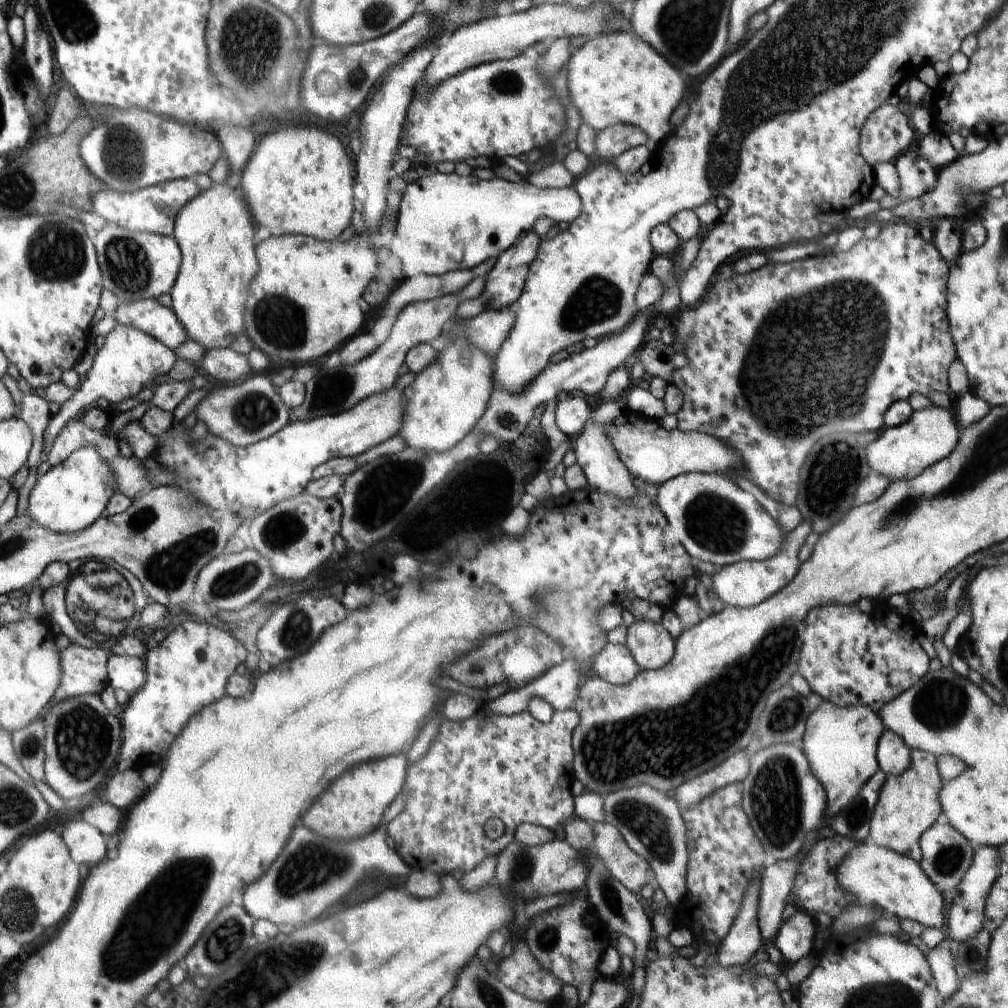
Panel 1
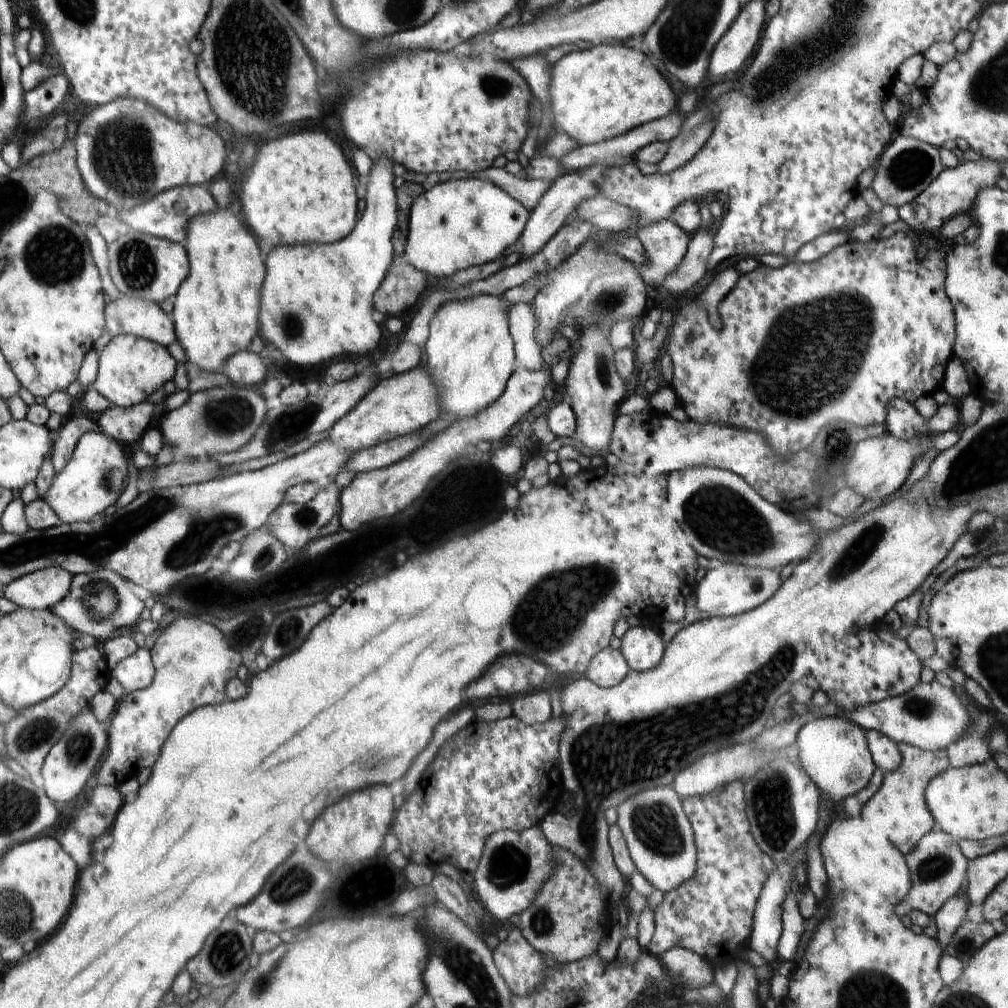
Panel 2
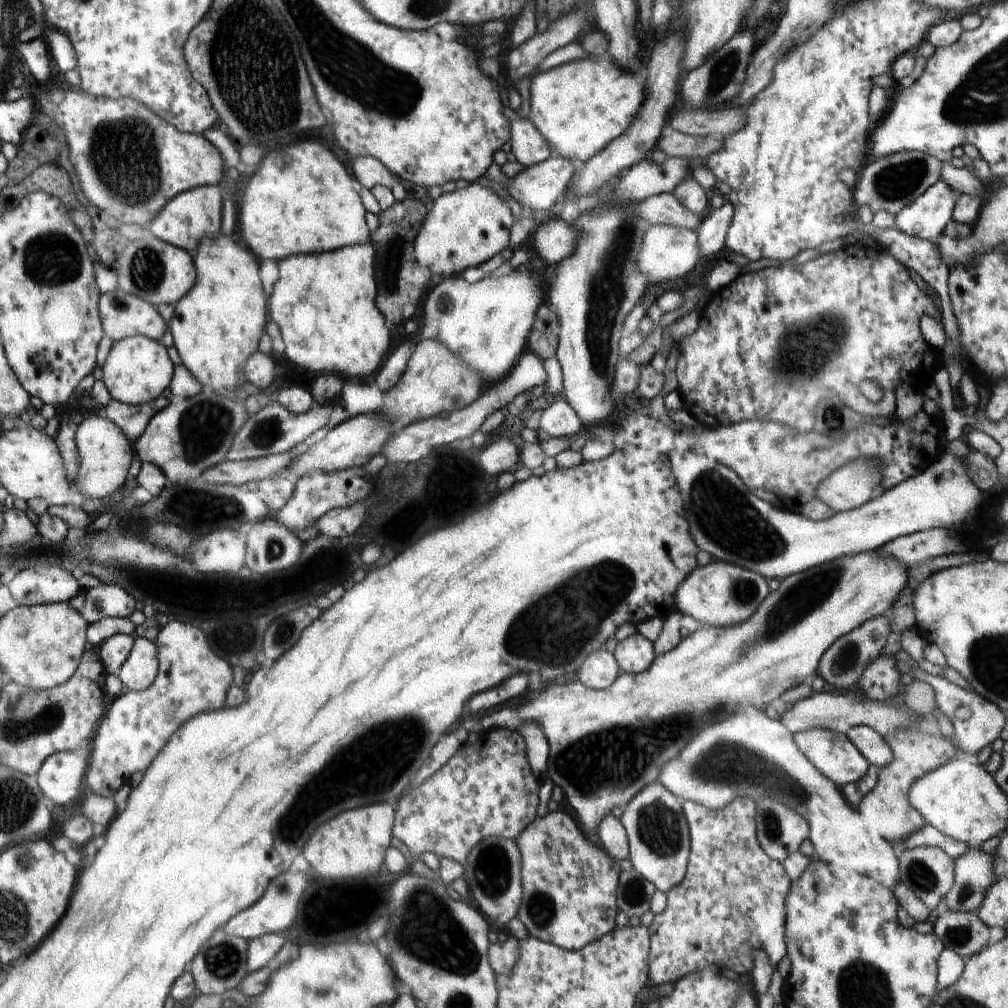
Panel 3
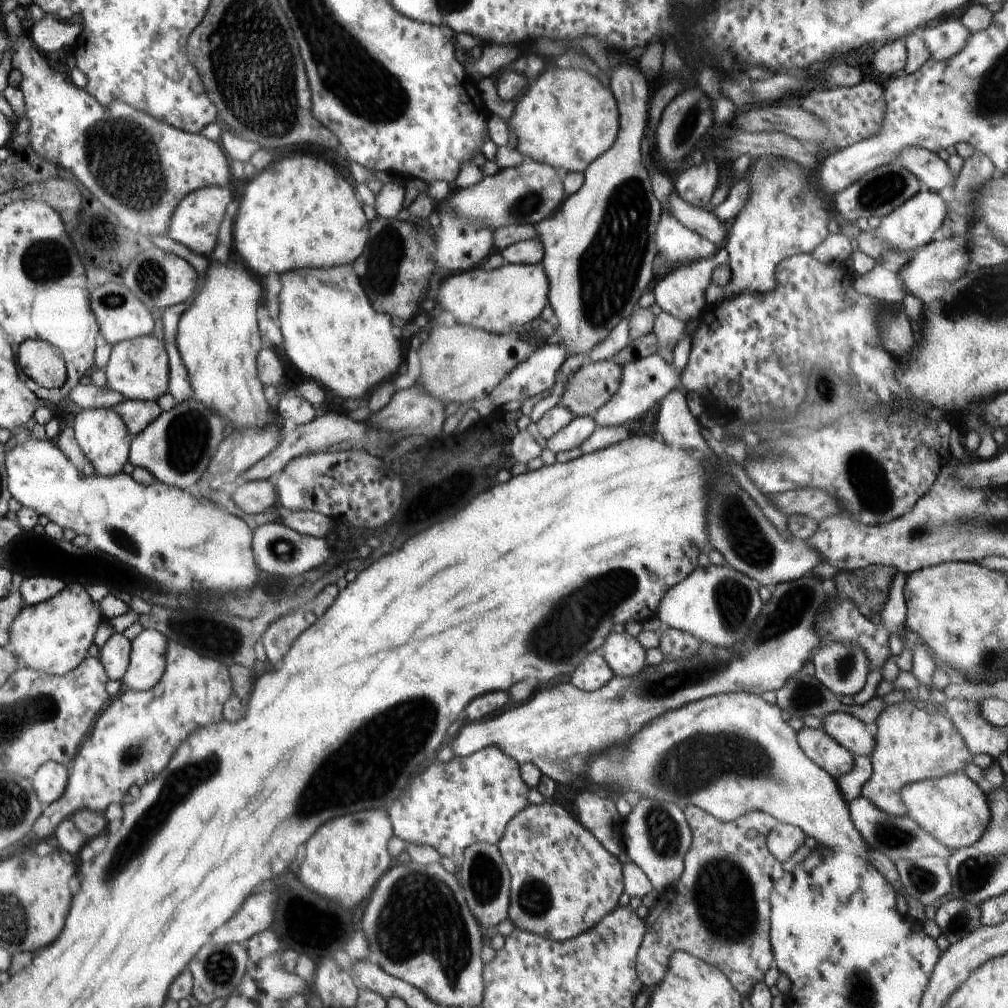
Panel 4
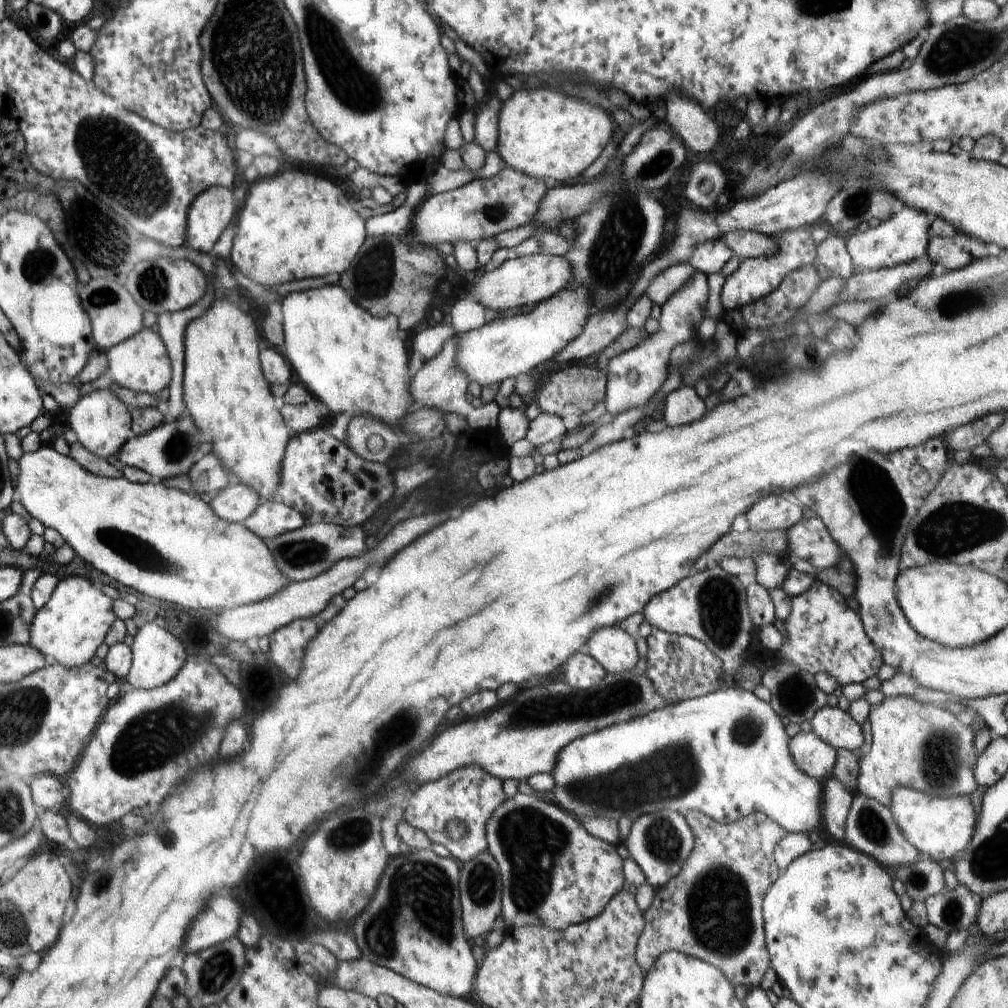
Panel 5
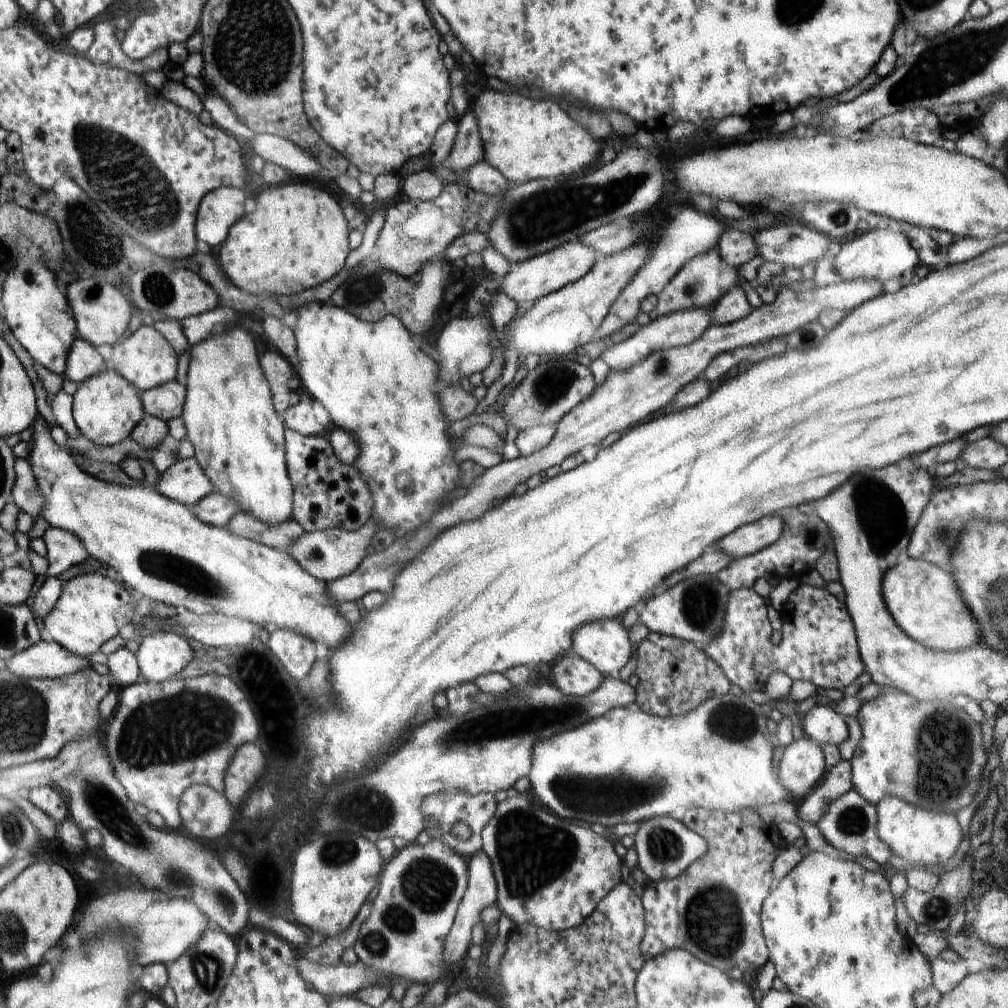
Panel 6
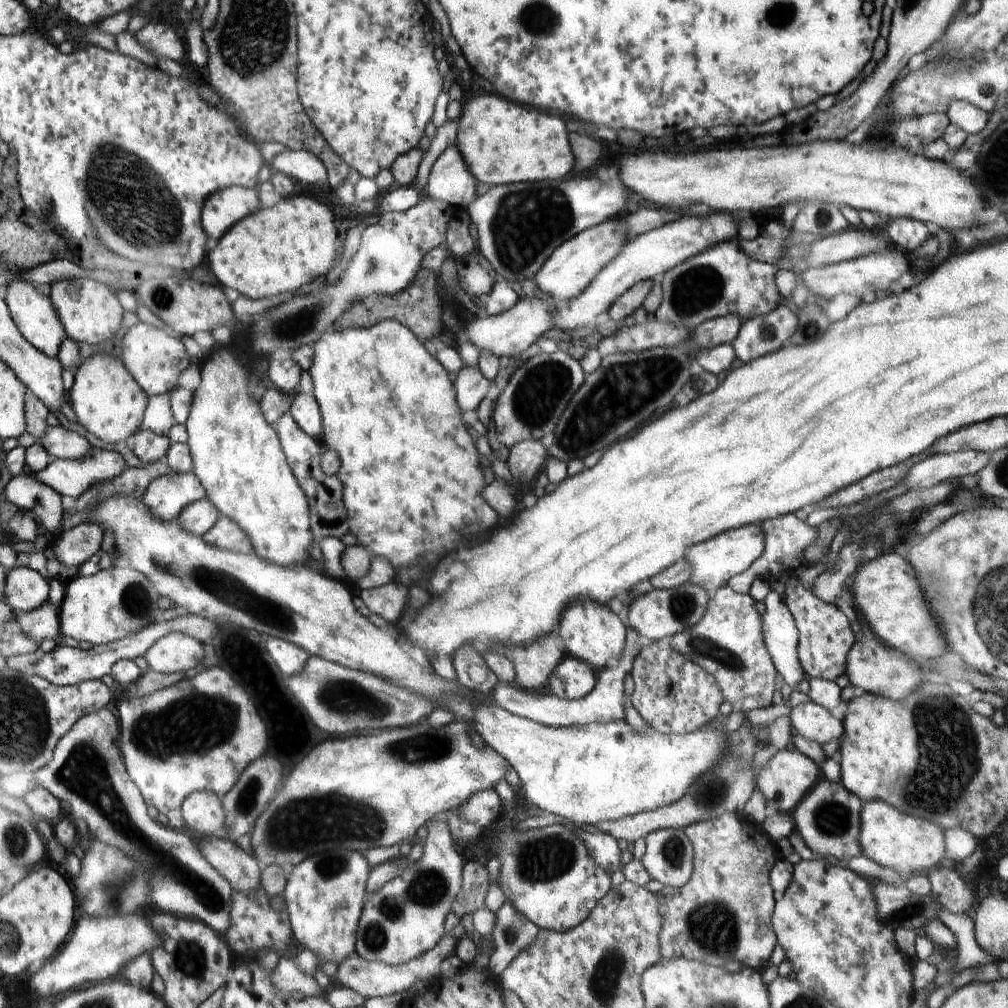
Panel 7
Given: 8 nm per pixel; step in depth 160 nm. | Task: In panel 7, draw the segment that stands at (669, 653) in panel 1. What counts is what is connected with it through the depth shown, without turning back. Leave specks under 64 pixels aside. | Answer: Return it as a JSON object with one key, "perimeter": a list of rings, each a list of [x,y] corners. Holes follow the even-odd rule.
{"perimeter":[[[574,600],[570,606],[560,614],[558,632],[565,642],[565,652],[588,663],[597,673],[606,666],[613,665],[616,658],[624,655],[627,625],[623,616],[618,616],[607,605],[601,605],[592,600]]]}

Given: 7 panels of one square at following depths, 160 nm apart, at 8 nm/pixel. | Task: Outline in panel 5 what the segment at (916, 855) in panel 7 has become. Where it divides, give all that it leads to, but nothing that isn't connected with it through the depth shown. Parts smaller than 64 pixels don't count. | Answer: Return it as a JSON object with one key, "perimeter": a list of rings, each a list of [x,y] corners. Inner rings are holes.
{"perimeter":[[[898,785],[891,794],[889,806],[900,832],[914,848],[932,860],[950,865],[969,845],[977,826],[976,812],[969,795],[935,797],[922,791]]]}

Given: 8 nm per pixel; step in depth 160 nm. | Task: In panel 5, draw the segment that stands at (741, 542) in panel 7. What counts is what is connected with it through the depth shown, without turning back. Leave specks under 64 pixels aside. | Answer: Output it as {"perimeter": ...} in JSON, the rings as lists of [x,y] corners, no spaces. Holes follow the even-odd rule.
{"perimeter":[[[776,493],[760,499],[756,506],[749,508],[746,520],[750,529],[760,533],[769,531],[787,531],[803,518],[804,506],[797,506],[788,502]]]}

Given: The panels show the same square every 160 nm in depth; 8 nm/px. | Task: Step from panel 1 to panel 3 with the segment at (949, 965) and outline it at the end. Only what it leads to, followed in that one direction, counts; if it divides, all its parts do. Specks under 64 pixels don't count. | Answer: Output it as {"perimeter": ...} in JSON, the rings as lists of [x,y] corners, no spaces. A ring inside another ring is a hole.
{"perimeter":[[[970,847],[954,859],[954,884],[945,896],[948,909],[971,913],[978,909],[996,881],[994,860],[979,847]]]}

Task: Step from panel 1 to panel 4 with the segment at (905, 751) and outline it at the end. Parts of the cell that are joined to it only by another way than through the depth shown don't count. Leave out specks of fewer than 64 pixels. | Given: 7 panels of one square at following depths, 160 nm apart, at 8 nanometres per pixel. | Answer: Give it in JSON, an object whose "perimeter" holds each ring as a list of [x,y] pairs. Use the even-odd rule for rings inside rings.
{"perimeter":[[[842,712],[828,714],[828,716],[824,716],[822,730],[824,730],[824,732],[826,732],[826,734],[828,734],[828,736],[830,736],[833,740],[836,740],[840,746],[846,748],[849,752],[852,752],[852,754],[856,756],[868,756],[869,759],[872,758],[872,750],[876,748],[874,732],[869,730],[869,726],[864,724],[864,722],[858,718]]]}

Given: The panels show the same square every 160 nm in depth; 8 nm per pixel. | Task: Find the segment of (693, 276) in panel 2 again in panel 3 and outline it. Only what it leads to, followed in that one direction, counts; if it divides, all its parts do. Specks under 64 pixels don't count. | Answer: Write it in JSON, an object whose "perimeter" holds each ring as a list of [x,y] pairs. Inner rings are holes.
{"perimeter":[[[726,202],[722,208],[718,208],[712,216],[701,222],[696,230],[700,252],[702,252],[700,258],[712,258],[725,247],[732,216],[734,216],[734,208],[732,204]]]}

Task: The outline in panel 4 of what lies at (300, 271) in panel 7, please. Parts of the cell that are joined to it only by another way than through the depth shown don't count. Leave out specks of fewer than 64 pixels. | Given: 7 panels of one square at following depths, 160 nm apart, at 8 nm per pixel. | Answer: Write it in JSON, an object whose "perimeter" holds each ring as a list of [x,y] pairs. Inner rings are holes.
{"perimeter":[[[290,158],[246,186],[233,222],[240,260],[258,276],[298,268],[333,268],[352,264],[369,238],[369,222],[352,186],[326,162]]]}

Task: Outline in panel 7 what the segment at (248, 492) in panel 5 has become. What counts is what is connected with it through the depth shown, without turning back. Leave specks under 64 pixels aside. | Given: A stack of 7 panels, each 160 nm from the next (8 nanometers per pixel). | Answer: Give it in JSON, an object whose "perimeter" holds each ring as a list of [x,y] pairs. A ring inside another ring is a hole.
{"perimeter":[[[204,498],[187,504],[174,522],[177,522],[183,531],[196,537],[203,537],[204,533],[213,527],[219,516],[218,509]]]}

